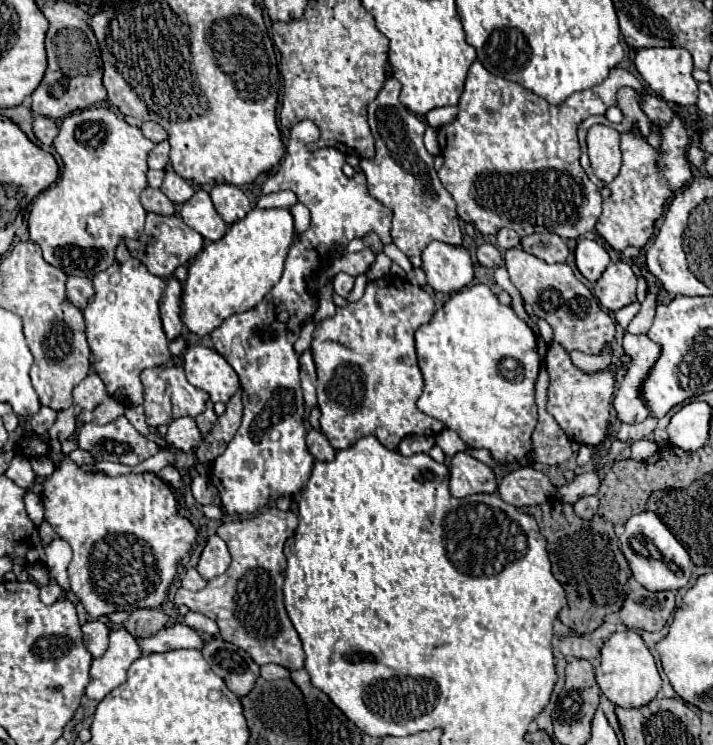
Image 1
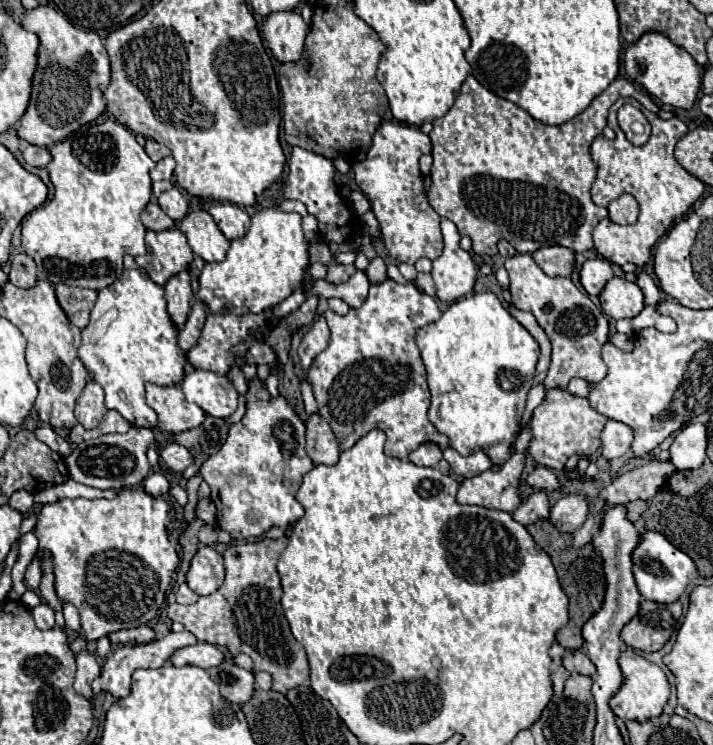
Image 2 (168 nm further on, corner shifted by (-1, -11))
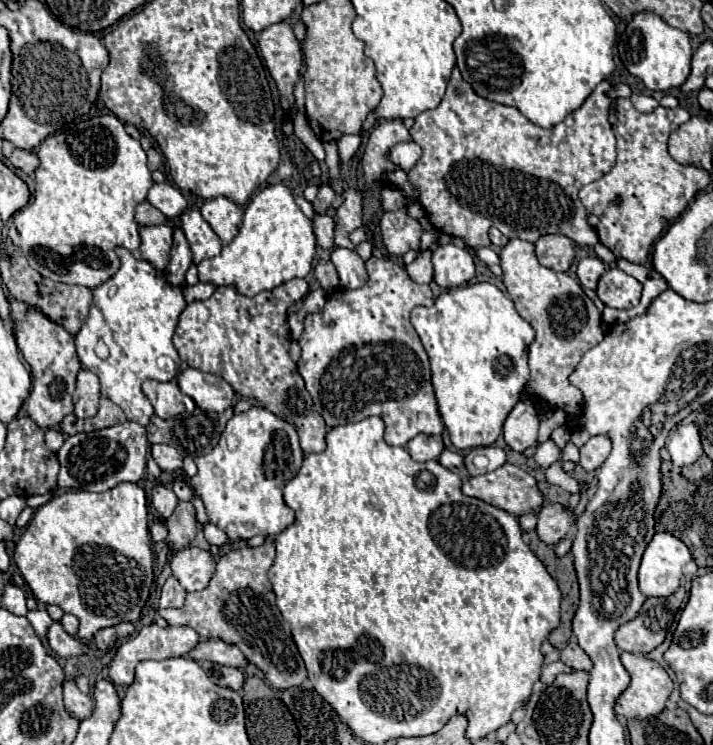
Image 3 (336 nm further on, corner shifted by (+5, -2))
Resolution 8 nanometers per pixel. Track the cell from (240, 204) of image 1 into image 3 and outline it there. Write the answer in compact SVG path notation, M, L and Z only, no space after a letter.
M226 197L210 199L200 209L204 221L214 229L214 233L220 237L222 245L228 245L240 231L244 211L240 205L232 203Z

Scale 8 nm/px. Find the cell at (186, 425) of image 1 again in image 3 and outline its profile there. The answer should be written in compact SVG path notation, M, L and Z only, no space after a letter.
M152 445L150 449L152 459L160 465L162 471L166 473L176 473L182 469L182 455L178 455L178 451L170 445Z

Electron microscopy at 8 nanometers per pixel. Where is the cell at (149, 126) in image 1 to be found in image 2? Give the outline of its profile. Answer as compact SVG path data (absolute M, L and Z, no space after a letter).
M146 140L146 146L144 146L144 150L146 150L146 154L154 160L154 162L158 162L158 160L162 160L162 158L166 158L166 156L170 156L172 152L170 152L170 148L168 146L164 146L162 142L156 142L156 140Z

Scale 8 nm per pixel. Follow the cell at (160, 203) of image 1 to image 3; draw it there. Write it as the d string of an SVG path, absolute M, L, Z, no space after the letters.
M144 201L136 207L136 223L138 225L164 225L166 217L154 205Z

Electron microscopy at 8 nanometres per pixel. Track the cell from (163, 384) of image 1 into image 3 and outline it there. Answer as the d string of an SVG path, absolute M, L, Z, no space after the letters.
M148 379L148 381L144 381L142 389L144 389L146 397L150 399L154 413L162 419L168 419L168 417L174 417L174 415L184 412L191 413L196 407L194 400L178 389L176 381L160 383L160 381Z

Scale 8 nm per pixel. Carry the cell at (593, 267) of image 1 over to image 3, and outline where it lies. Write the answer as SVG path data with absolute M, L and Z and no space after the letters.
M584 257L580 263L578 263L578 281L580 285L588 287L588 289L596 289L598 285L598 279L602 277L604 273L604 263L598 259L598 257Z

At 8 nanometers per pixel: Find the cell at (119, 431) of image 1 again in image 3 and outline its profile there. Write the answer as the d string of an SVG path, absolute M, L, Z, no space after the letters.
M126 421L94 433L76 433L72 437L66 437L62 449L58 451L60 461L58 485L62 489L102 493L126 481L138 483L146 473L146 453L148 453L146 429L138 423Z

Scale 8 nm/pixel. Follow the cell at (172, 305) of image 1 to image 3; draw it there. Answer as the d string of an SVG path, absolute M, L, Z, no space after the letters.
M174 227L174 243L172 243L172 253L170 253L170 265L166 271L166 279L170 285L186 285L184 275L192 263L192 253L190 245L184 237L184 231L180 227Z

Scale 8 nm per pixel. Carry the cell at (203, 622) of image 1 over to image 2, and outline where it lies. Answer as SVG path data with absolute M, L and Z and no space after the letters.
M182 630L182 632L170 632L164 638L158 638L158 640L150 642L150 644L144 644L144 646L118 646L118 648L114 648L112 654L104 662L102 674L92 682L92 692L94 692L92 700L100 692L108 692L114 698L128 696L128 692L130 692L130 676L132 676L132 672L136 668L160 668L164 664L164 656L170 656L176 648L184 648L188 644L196 644L196 636L192 632L188 632L188 630Z

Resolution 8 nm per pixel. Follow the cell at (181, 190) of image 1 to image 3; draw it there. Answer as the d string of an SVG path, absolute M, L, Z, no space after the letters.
M154 183L148 191L148 203L152 203L156 209L160 209L168 219L180 217L186 209L186 199L182 193L170 185L170 183Z

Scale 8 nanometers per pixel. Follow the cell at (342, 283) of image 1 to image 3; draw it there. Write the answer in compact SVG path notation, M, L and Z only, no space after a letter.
M336 247L332 251L332 263L340 275L340 285L346 289L358 289L366 283L368 273L364 261L350 249Z

